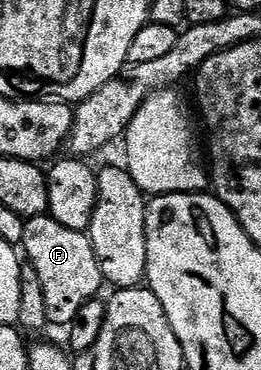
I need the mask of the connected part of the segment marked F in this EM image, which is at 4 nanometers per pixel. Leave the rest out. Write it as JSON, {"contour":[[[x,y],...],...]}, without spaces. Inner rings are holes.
{"contour":[[[40,214],[25,223],[21,241],[24,257],[39,275],[39,284],[43,284],[43,300],[47,300],[47,316],[55,327],[68,328],[79,314],[79,308],[102,292],[103,279],[95,248],[88,233],[84,230],[63,228],[59,220]]]}

